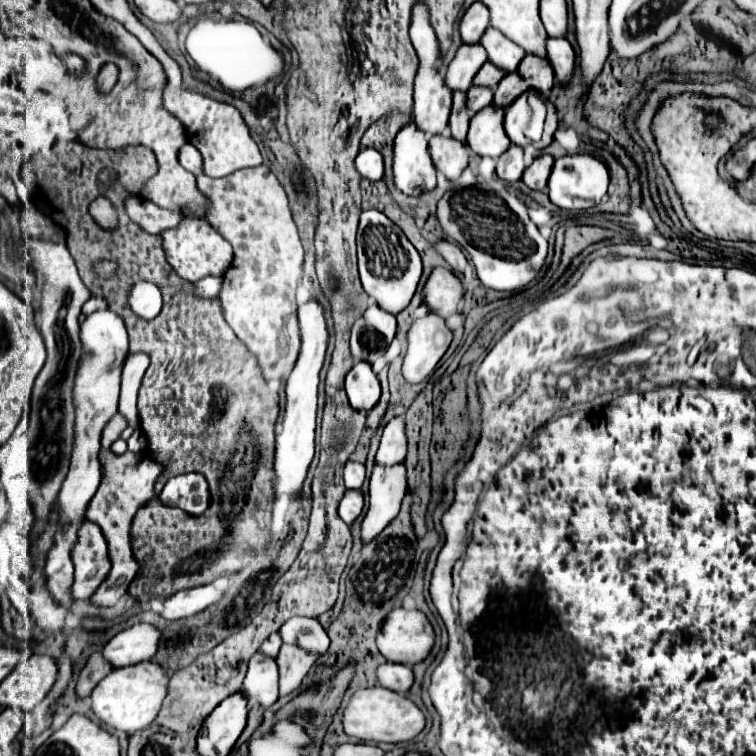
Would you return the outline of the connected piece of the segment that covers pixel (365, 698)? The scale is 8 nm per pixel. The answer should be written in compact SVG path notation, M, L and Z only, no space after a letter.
M381 686L357 690L349 702L349 708L343 716L343 728L349 736L355 736L363 742L409 742L425 728L423 712L405 696L391 692Z

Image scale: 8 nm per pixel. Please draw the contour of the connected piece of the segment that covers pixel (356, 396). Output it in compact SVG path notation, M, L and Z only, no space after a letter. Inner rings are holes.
M355 364L345 378L345 390L355 410L371 410L381 396L381 386L375 372L371 370L371 364Z

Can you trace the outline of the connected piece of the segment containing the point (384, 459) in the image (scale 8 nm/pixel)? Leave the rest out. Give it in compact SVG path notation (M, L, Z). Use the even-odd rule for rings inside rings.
M393 418L385 424L381 444L377 450L377 462L379 464L397 464L399 460L405 460L407 454L407 436L405 436L405 424L403 418Z

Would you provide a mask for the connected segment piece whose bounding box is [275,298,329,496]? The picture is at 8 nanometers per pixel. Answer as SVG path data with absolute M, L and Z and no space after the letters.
M309 298L299 306L299 326L301 326L301 354L287 382L287 404L285 418L281 430L277 432L277 448L275 448L275 494L297 494L303 486L307 468L315 450L315 412L317 412L317 388L319 388L319 372L325 362L325 352L329 346L329 330L325 322L325 310L317 298Z

